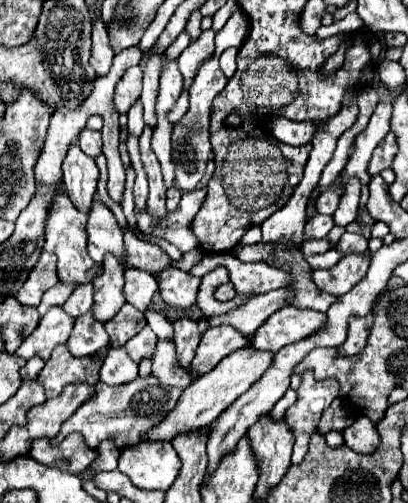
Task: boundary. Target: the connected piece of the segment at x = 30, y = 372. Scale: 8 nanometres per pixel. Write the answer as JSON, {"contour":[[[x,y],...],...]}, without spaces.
{"contour":[[[29,359],[27,361],[27,365],[21,369],[21,379],[23,381],[33,381],[33,379],[37,379],[39,377],[39,373],[41,373],[41,369],[43,369],[43,361],[41,359]]]}

